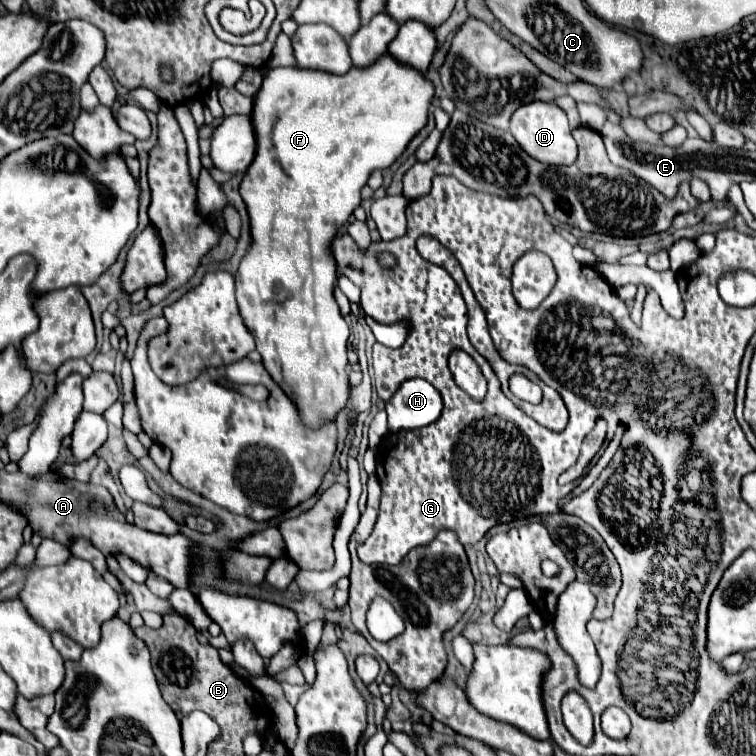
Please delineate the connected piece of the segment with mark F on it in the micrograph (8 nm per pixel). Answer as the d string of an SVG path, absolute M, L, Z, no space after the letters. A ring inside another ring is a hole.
M389 51L385 55L381 55L375 63L371 63L369 67L351 67L345 75L333 75L333 73L325 73L325 71L299 69L299 67L269 67L267 77L263 79L263 85L255 97L255 107L253 107L251 115L253 115L253 123L257 127L257 155L255 155L255 161L251 163L249 171L245 173L245 177L241 181L241 187L239 187L239 193L241 193L243 201L247 203L253 243L251 243L247 255L243 257L241 267L235 275L237 305L239 305L241 317L249 329L249 333L253 335L253 339L257 343L257 351L263 359L267 373L283 389L283 393L293 401L293 405L299 411L301 423L311 427L311 429L319 429L321 425L335 421L335 417L347 405L349 389L351 389L349 377L347 377L349 325L345 323L343 315L339 313L337 301L333 297L333 287L337 283L337 275L335 275L335 259L329 253L329 245L331 245L337 229L341 225L345 225L349 215L355 211L355 207L359 207L359 203L361 203L359 191L361 191L361 185L367 183L369 175L377 169L383 171L383 169L391 167L401 157L401 153L407 149L409 141L427 125L433 97L435 97L433 83L415 67L399 63L397 59L393 59L393 55Z

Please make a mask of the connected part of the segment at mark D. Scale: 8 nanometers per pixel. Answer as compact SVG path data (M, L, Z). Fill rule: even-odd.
M531 101L519 107L511 119L511 133L515 141L537 161L547 165L569 165L577 159L577 143L571 137L567 115L555 103Z

